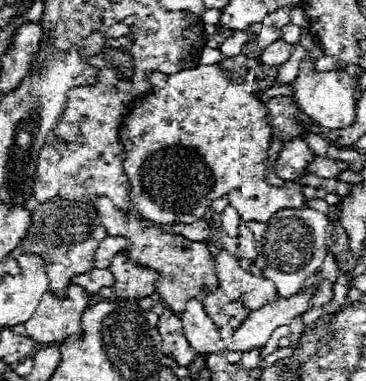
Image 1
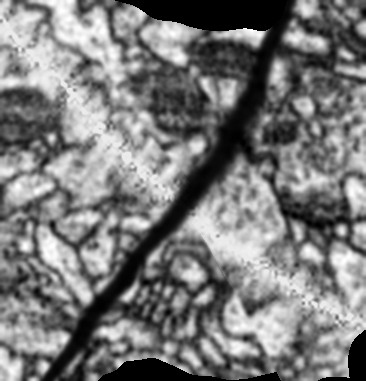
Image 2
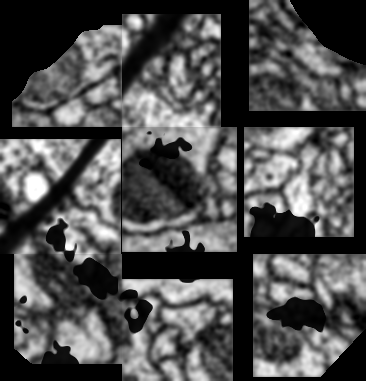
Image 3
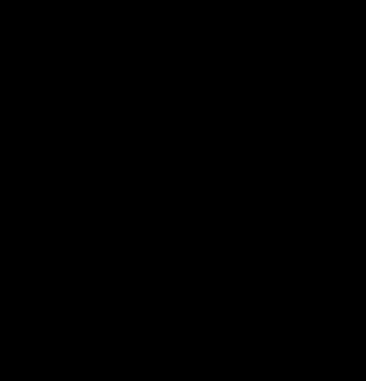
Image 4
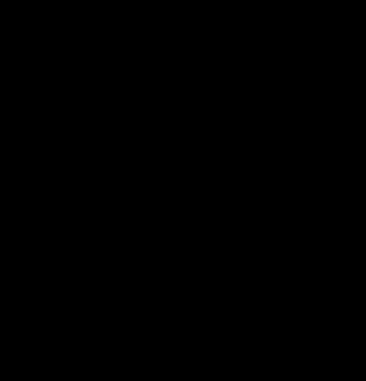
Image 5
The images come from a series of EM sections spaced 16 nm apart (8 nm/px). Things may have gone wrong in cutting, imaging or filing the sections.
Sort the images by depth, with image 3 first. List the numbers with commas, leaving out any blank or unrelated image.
3, 2, 1

